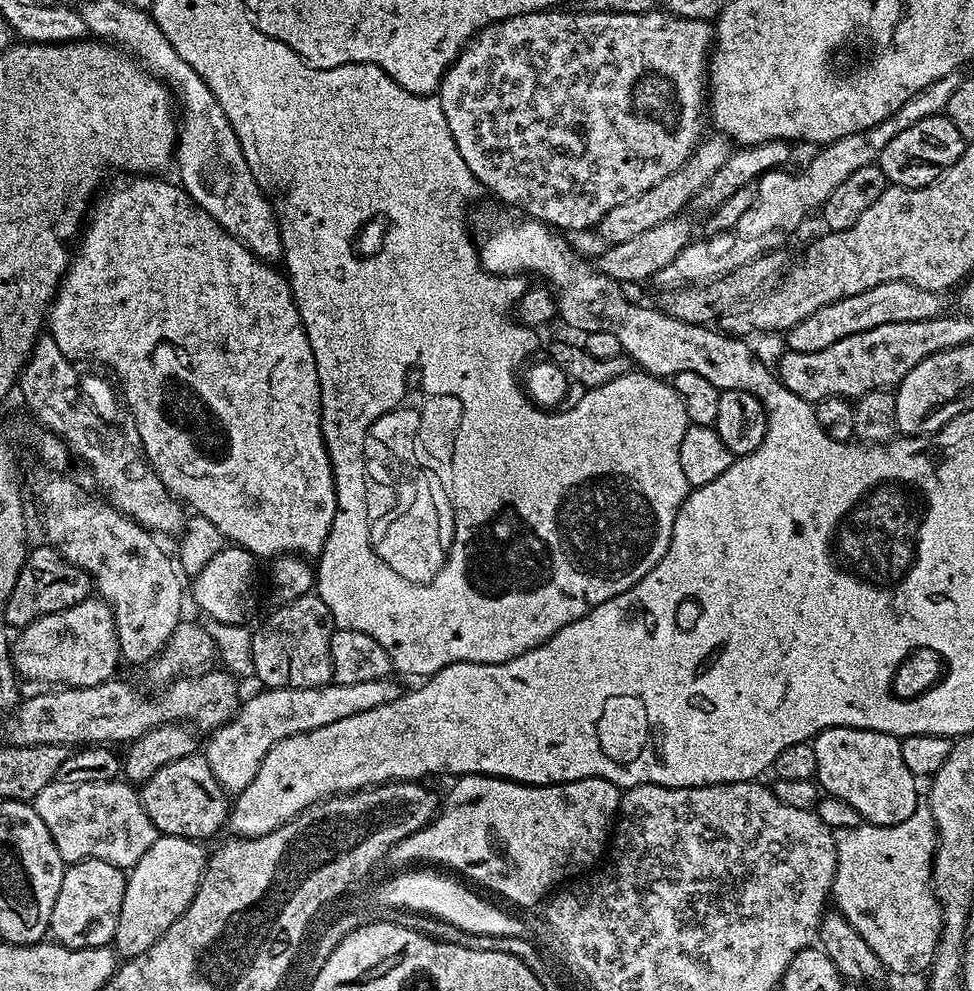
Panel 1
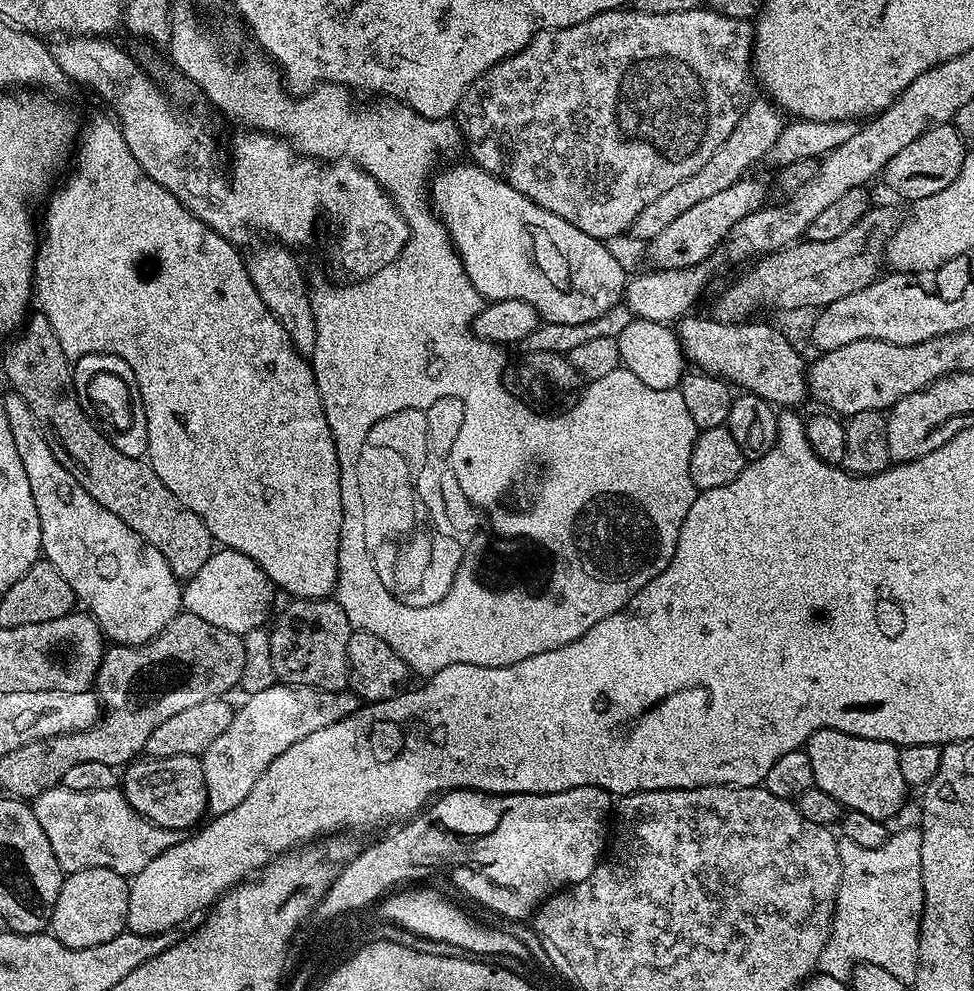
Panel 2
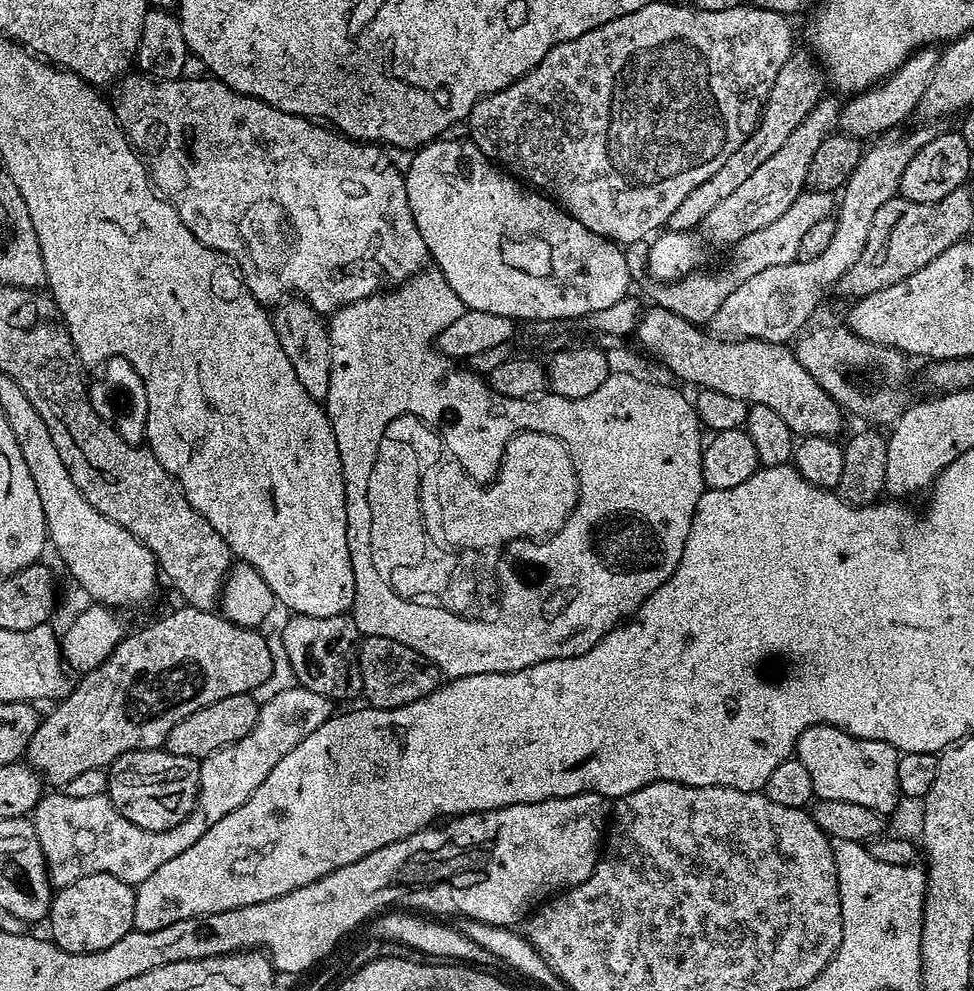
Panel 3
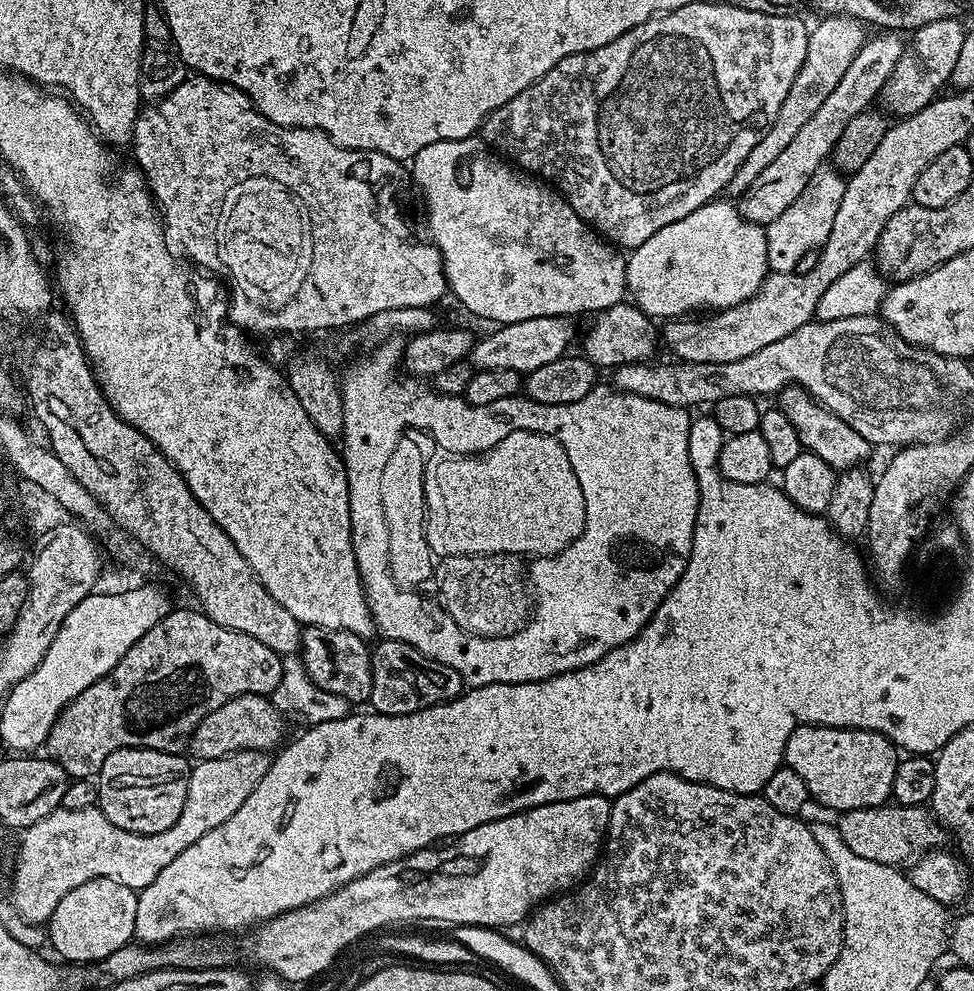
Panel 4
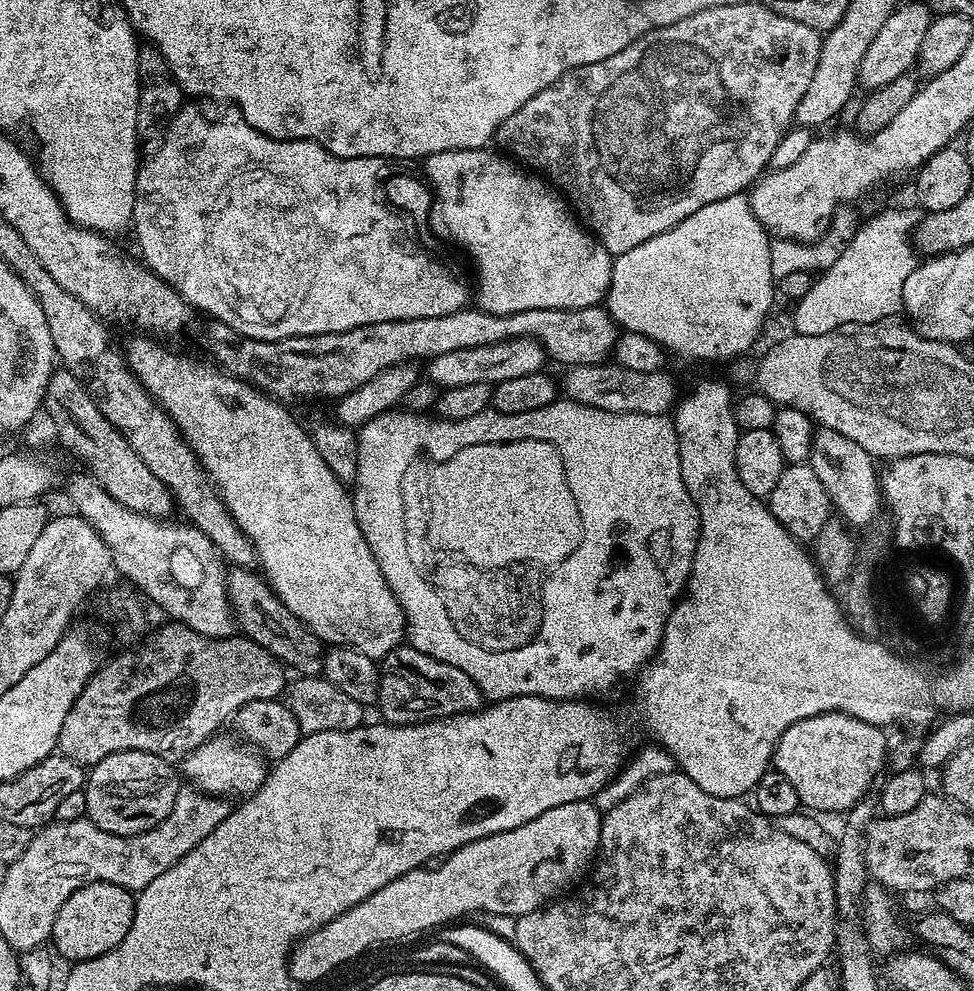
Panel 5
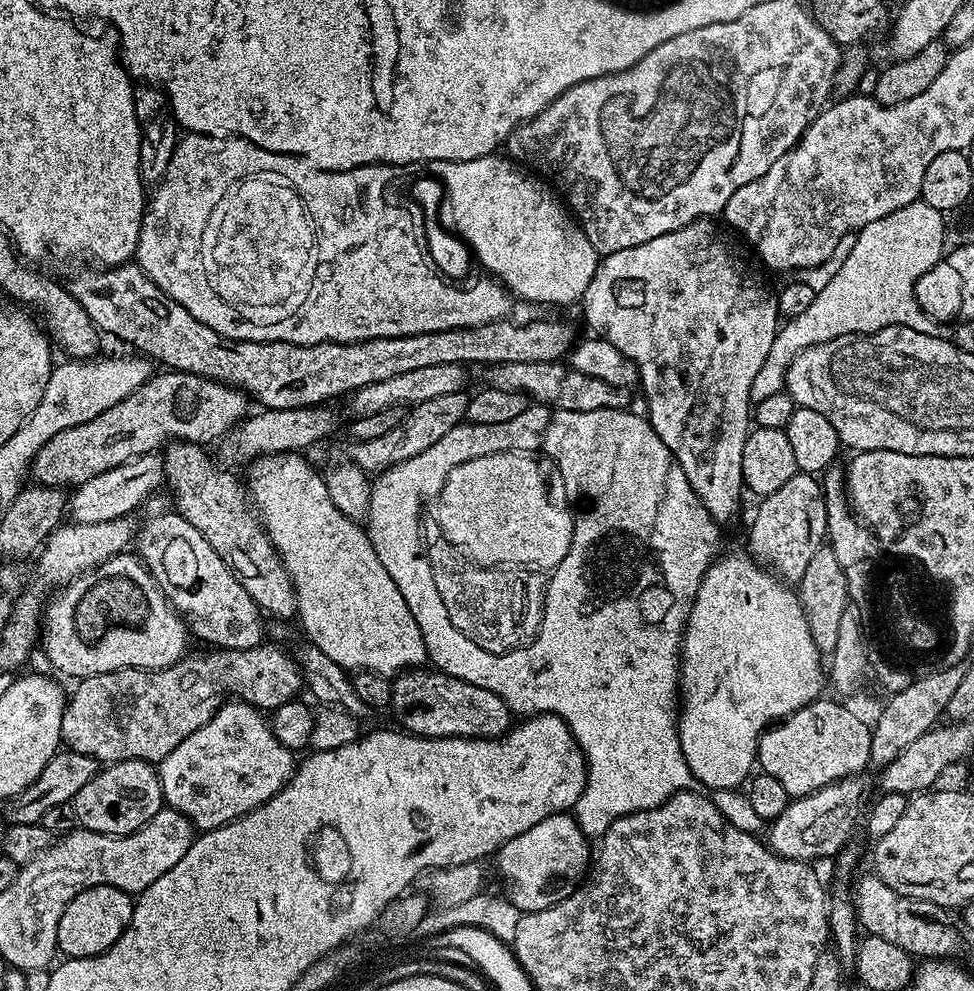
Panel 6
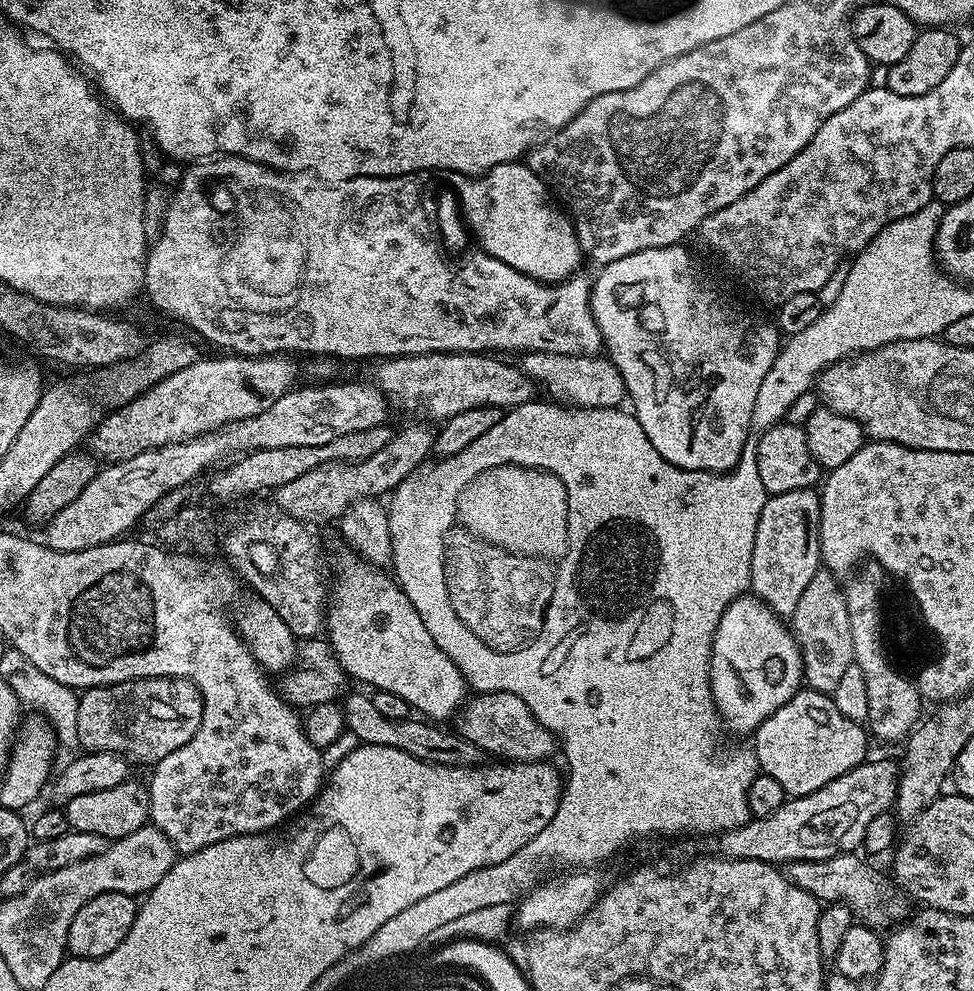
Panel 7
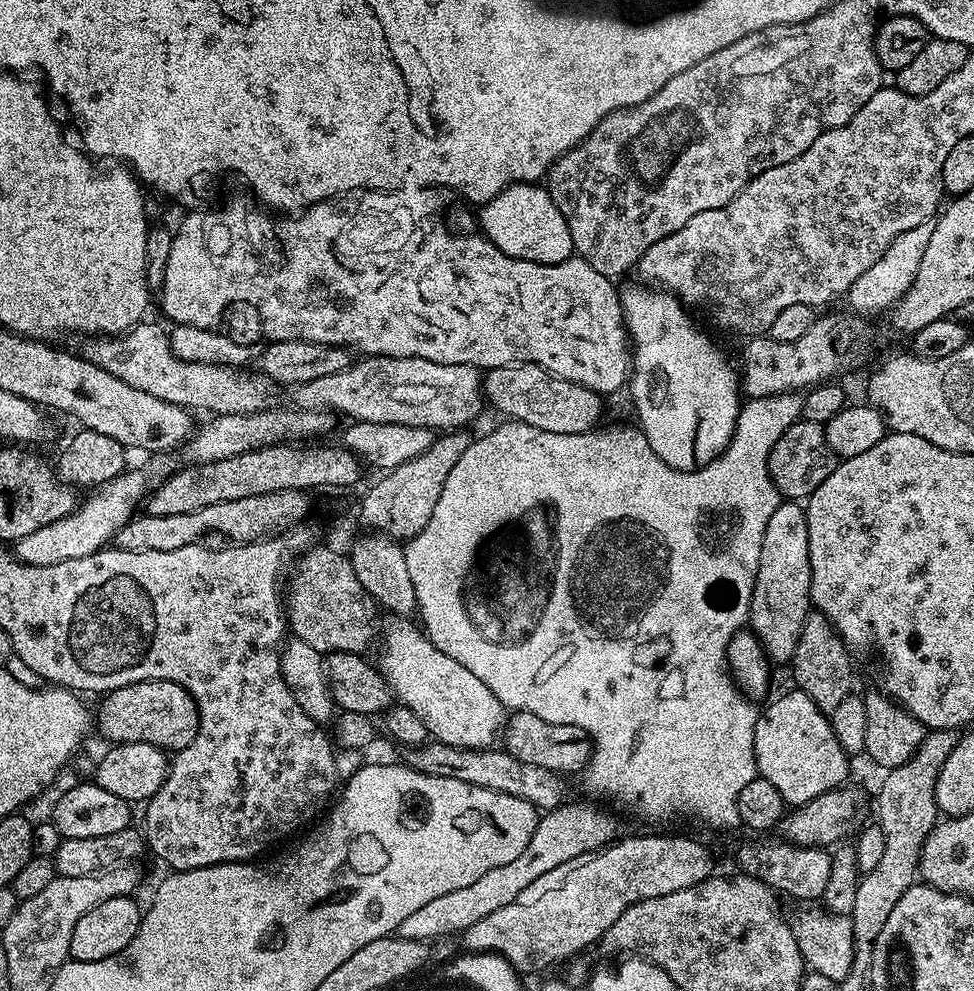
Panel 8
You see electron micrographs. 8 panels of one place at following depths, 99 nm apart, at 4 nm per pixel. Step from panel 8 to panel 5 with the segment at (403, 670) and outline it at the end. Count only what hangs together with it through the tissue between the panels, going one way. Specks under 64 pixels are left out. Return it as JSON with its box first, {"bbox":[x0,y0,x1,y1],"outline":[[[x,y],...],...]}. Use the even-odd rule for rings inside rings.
{"bbox":[126,334,406,662],"outline":[[[144,334],[137,335],[137,337],[137,340],[129,342],[128,352],[126,348],[128,367],[143,382],[144,388],[152,395],[152,399],[156,401],[157,405],[163,408],[170,419],[176,423],[185,442],[194,450],[194,454],[200,460],[200,467],[208,473],[212,483],[216,485],[216,490],[224,500],[224,505],[230,510],[234,522],[255,546],[259,571],[262,573],[263,579],[267,580],[269,588],[276,593],[276,597],[325,645],[357,648],[359,652],[377,662],[383,660],[386,654],[390,654],[390,650],[401,647],[406,640],[404,611],[398,598],[394,598],[390,586],[386,586],[386,580],[382,578],[382,570],[378,566],[374,554],[370,554],[370,546],[366,546],[366,538],[362,538],[362,530],[358,530],[358,518],[354,514],[349,489],[346,487],[345,481],[338,480],[334,472],[330,470],[330,466],[326,466],[322,454],[318,454],[318,450],[314,446],[309,429],[303,428],[292,417],[293,409],[281,404],[278,400],[273,400],[265,392],[255,388],[253,384],[239,380],[237,376],[231,376],[229,372],[224,371],[223,367],[217,366],[215,363],[209,362],[207,364],[206,361],[195,360],[192,356],[179,356],[178,353],[163,348],[160,345],[163,343],[159,339],[149,338]]]}

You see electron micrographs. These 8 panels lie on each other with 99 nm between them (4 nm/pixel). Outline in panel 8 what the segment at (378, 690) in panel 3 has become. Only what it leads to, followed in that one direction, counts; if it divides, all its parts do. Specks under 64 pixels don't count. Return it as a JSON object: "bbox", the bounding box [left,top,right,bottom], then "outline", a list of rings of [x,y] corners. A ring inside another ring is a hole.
{"bbox":[502,712,592,773],"outline":[[[512,712],[502,729],[502,748],[518,762],[530,762],[530,766],[542,766],[551,772],[583,773],[592,756],[592,740],[578,726],[562,726],[558,722],[546,722],[538,714]]]}

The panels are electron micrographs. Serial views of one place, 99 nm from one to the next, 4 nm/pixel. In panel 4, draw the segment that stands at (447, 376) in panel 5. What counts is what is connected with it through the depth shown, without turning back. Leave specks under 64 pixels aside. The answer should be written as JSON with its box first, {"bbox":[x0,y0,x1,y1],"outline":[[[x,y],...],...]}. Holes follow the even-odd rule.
{"bbox":[470,316,578,374],"outline":[[[567,316],[531,318],[520,322],[510,322],[493,327],[489,336],[484,336],[475,341],[470,353],[470,363],[476,370],[514,370],[521,374],[527,374],[538,370],[538,366],[546,366],[554,362],[554,358],[565,355],[572,344],[572,338],[577,337],[578,328],[572,325],[573,321]]]}

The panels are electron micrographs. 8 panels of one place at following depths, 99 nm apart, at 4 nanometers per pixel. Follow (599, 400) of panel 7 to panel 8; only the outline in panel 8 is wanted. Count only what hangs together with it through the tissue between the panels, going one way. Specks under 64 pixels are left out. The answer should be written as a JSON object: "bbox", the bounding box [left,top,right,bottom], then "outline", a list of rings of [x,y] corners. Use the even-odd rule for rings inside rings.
{"bbox":[482,364,605,434],"outline":[[[507,364],[504,368],[490,368],[487,369],[483,373],[482,376],[482,395],[487,401],[489,405],[492,404],[497,408],[498,411],[501,412],[501,417],[507,418],[509,420],[521,420],[522,422],[526,422],[530,426],[538,426],[538,430],[550,430],[552,434],[578,434],[579,432],[591,432],[593,429],[597,427],[597,424],[600,415],[604,412],[604,400],[605,397],[601,395],[599,392],[595,392],[594,390],[590,390],[586,386],[582,386],[578,382],[570,382],[566,378],[558,378],[554,374],[550,374],[547,372],[545,368],[542,366],[538,366],[537,364]]]}

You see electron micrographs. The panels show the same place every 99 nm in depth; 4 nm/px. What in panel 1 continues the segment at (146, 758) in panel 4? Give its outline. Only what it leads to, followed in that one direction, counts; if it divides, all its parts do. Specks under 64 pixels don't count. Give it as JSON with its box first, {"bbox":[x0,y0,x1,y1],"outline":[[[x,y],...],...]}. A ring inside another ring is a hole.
{"bbox":[139,754,230,841],"outline":[[[193,754],[186,758],[178,758],[178,762],[170,762],[154,774],[139,789],[140,806],[154,822],[157,833],[166,836],[181,836],[187,840],[207,841],[207,836],[212,836],[221,827],[222,829],[228,823],[230,815],[230,796],[224,791],[224,787],[214,778],[214,770],[210,770],[208,759],[203,754]]]}

